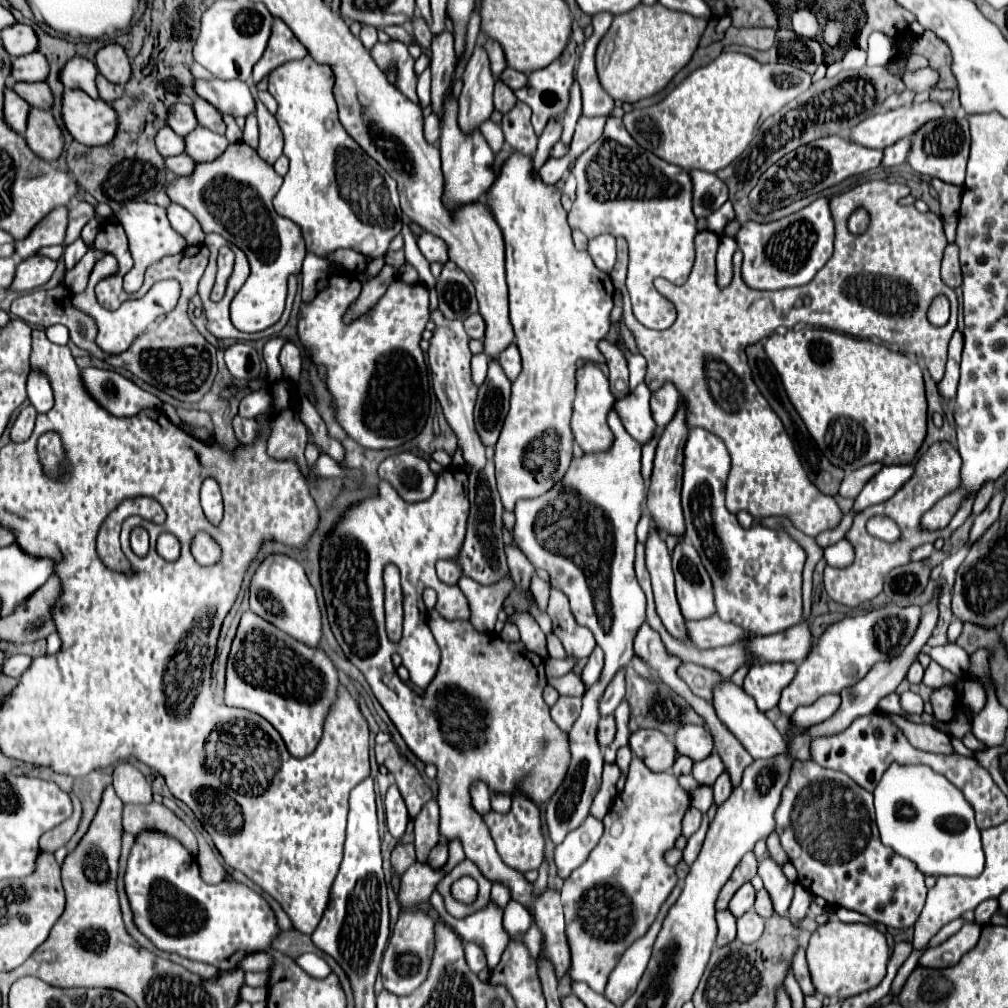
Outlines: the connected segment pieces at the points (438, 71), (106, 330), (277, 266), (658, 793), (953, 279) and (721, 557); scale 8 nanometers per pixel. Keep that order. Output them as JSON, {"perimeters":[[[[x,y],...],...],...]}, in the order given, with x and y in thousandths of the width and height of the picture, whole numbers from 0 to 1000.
{"perimeters":[[[[439,30],[430,38],[428,46],[428,73],[430,73],[430,83],[428,83],[428,105],[430,111],[438,113],[439,111],[439,97],[445,89],[447,77],[449,77],[449,67],[451,67],[451,50],[449,50],[449,34]]],[[[104,252],[92,266],[90,274],[88,274],[88,282],[84,286],[84,290],[80,292],[74,292],[72,294],[72,302],[76,302],[76,306],[80,306],[82,310],[86,310],[88,313],[94,315],[96,323],[98,323],[98,331],[94,335],[94,341],[106,349],[106,351],[120,351],[124,349],[142,329],[150,327],[152,321],[156,321],[158,317],[162,317],[174,304],[176,304],[176,298],[178,298],[178,292],[180,292],[180,284],[176,278],[160,278],[160,280],[154,280],[150,284],[150,288],[138,297],[128,297],[126,300],[122,300],[118,305],[118,308],[110,310],[110,308],[104,308],[98,300],[92,286],[102,276],[114,272],[117,268],[117,260],[111,252]]],[[[239,141],[229,143],[215,159],[195,163],[191,175],[176,177],[166,187],[168,196],[186,206],[203,230],[215,230],[243,250],[249,272],[229,300],[229,319],[239,329],[259,329],[271,323],[281,312],[285,276],[299,272],[303,256],[299,228],[271,206],[271,194],[279,181],[281,177],[273,173],[271,165],[259,159],[247,143]]],[[[632,750],[624,758],[624,768],[618,786],[612,788],[608,802],[598,812],[600,825],[594,837],[584,847],[582,855],[576,857],[561,873],[557,883],[557,895],[561,901],[563,931],[566,938],[566,972],[582,974],[590,984],[598,986],[604,966],[612,958],[624,937],[636,931],[648,917],[656,897],[662,893],[664,885],[672,877],[670,861],[662,859],[658,853],[660,843],[670,839],[670,831],[676,829],[676,813],[684,802],[684,786],[678,784],[670,770],[664,766],[646,766]]],[[[941,242],[938,246],[938,256],[936,256],[936,264],[934,264],[934,274],[936,280],[943,286],[951,286],[954,282],[954,270],[951,266],[951,246],[947,242]]],[[[695,423],[686,425],[680,440],[680,470],[678,470],[678,510],[680,510],[680,536],[688,540],[699,565],[705,571],[711,611],[717,617],[731,619],[747,631],[771,629],[795,617],[795,567],[799,560],[799,546],[779,528],[765,526],[755,520],[737,524],[731,512],[719,504],[719,478],[725,466],[723,448],[713,433]]]]}

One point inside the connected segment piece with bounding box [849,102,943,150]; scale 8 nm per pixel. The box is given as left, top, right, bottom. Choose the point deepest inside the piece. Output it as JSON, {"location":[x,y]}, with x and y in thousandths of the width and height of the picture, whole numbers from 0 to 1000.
{"location":[872,130]}

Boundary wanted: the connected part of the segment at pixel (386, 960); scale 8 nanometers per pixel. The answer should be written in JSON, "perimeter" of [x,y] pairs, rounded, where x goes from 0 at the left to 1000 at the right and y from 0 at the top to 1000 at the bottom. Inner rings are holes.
{"perimeter":[[[420,905],[398,907],[378,954],[378,970],[382,982],[388,982],[394,988],[404,988],[410,982],[414,982],[426,966],[430,946],[432,946],[432,915]]]}

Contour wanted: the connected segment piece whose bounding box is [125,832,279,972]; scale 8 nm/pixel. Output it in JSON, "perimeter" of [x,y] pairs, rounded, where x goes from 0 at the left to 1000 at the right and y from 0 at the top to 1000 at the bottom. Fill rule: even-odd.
{"perimeter":[[[142,825],[130,843],[124,883],[134,917],[160,942],[211,956],[219,964],[233,962],[245,946],[261,944],[275,933],[275,913],[265,893],[233,875],[207,879],[197,869],[191,849],[160,825]]]}

